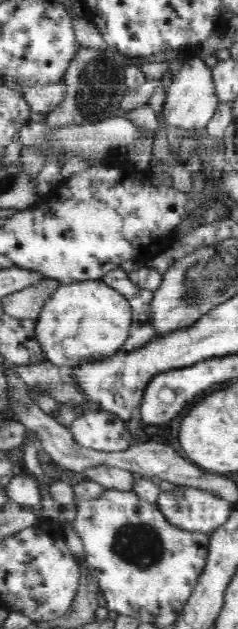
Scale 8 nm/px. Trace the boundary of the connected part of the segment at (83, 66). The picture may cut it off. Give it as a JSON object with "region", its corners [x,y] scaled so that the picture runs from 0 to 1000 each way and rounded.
{"region":[[[336,72],[328,81],[332,86],[307,94],[294,110],[261,124],[265,135],[273,135],[265,161],[202,176],[185,191],[172,192],[210,205],[307,197],[387,197],[483,184],[525,186],[534,183],[525,173],[508,176],[508,161],[534,151],[521,118],[538,102],[525,92],[466,75],[395,78]]]}

